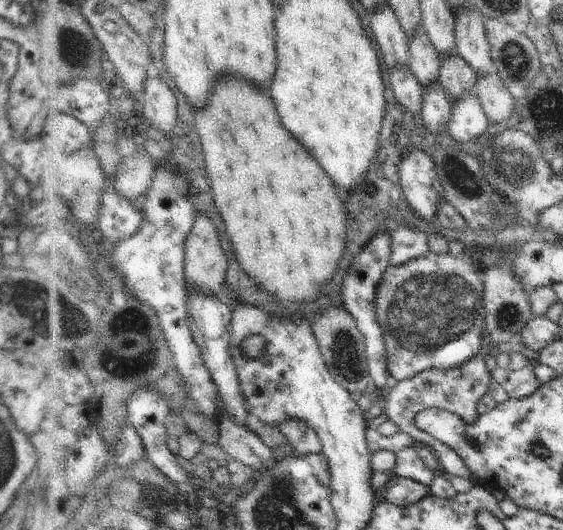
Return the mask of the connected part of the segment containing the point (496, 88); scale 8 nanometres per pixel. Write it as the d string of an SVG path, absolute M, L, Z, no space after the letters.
M495 71L479 77L478 95L490 123L502 123L512 115L515 100Z

